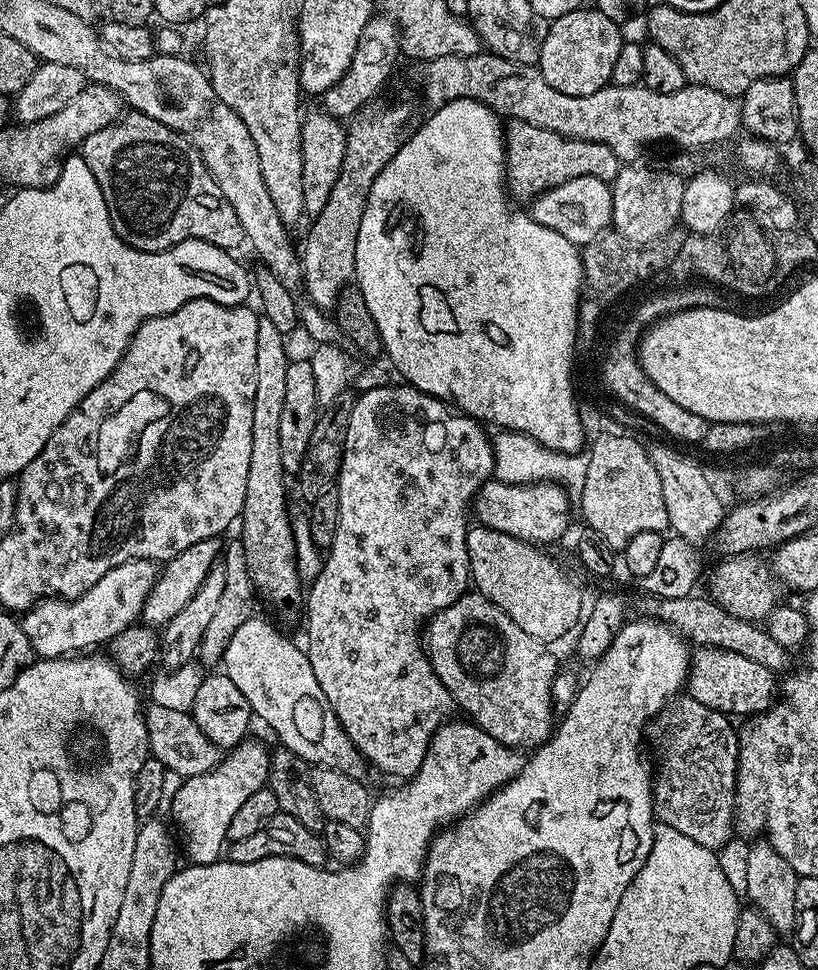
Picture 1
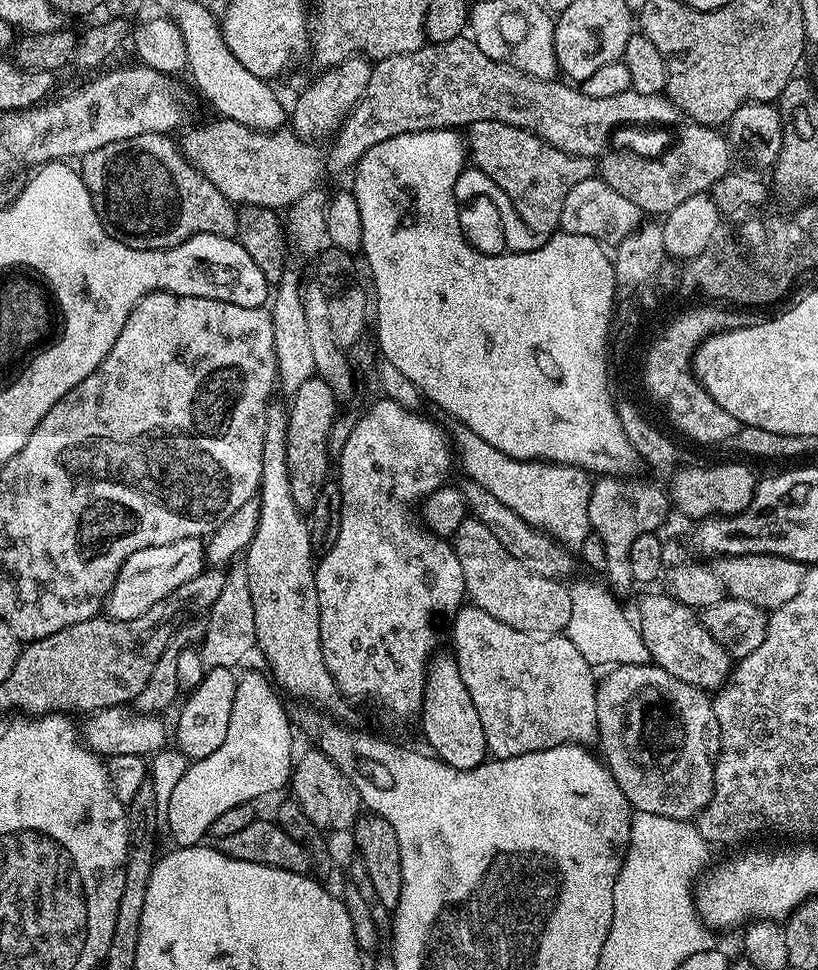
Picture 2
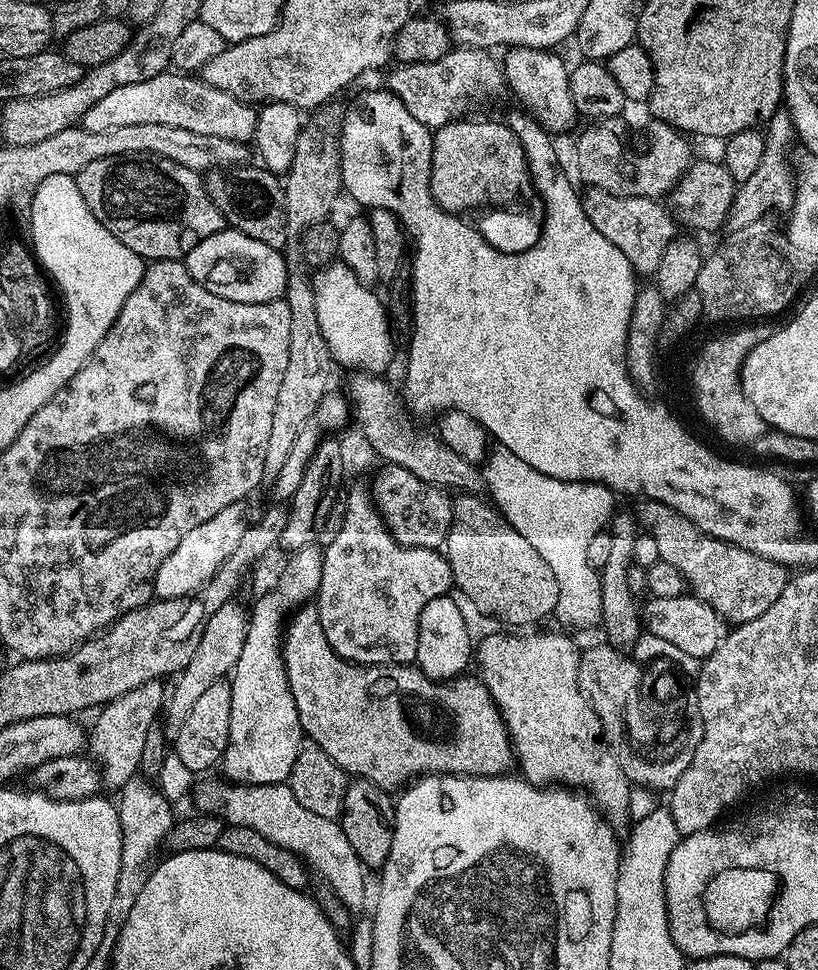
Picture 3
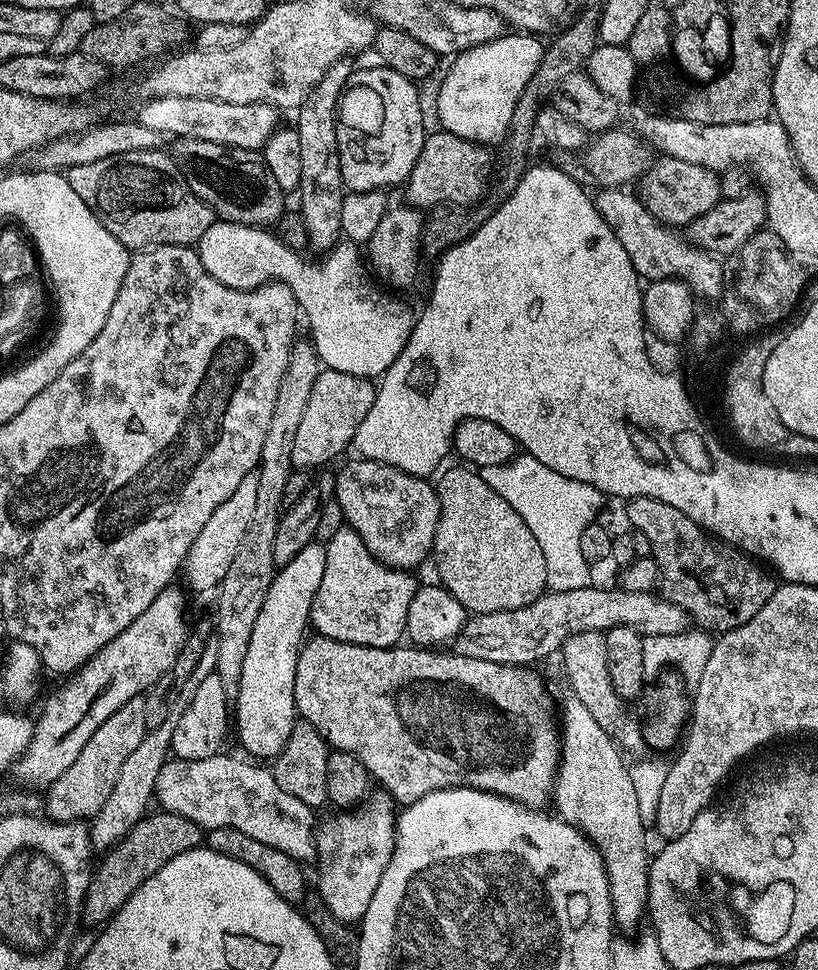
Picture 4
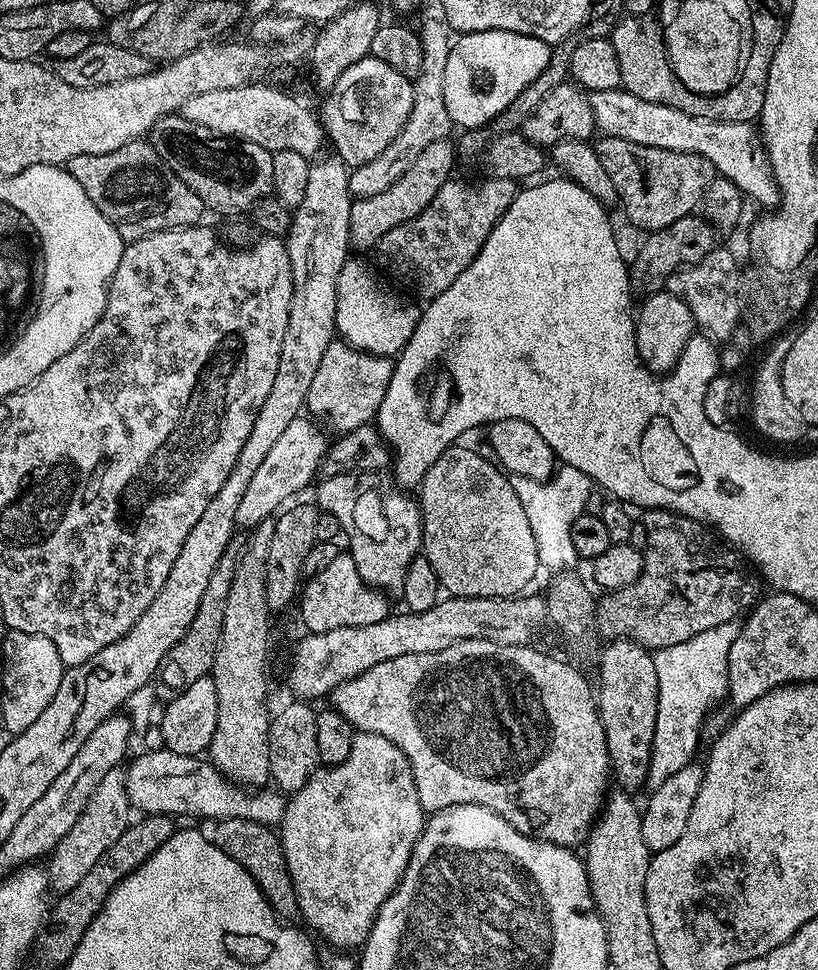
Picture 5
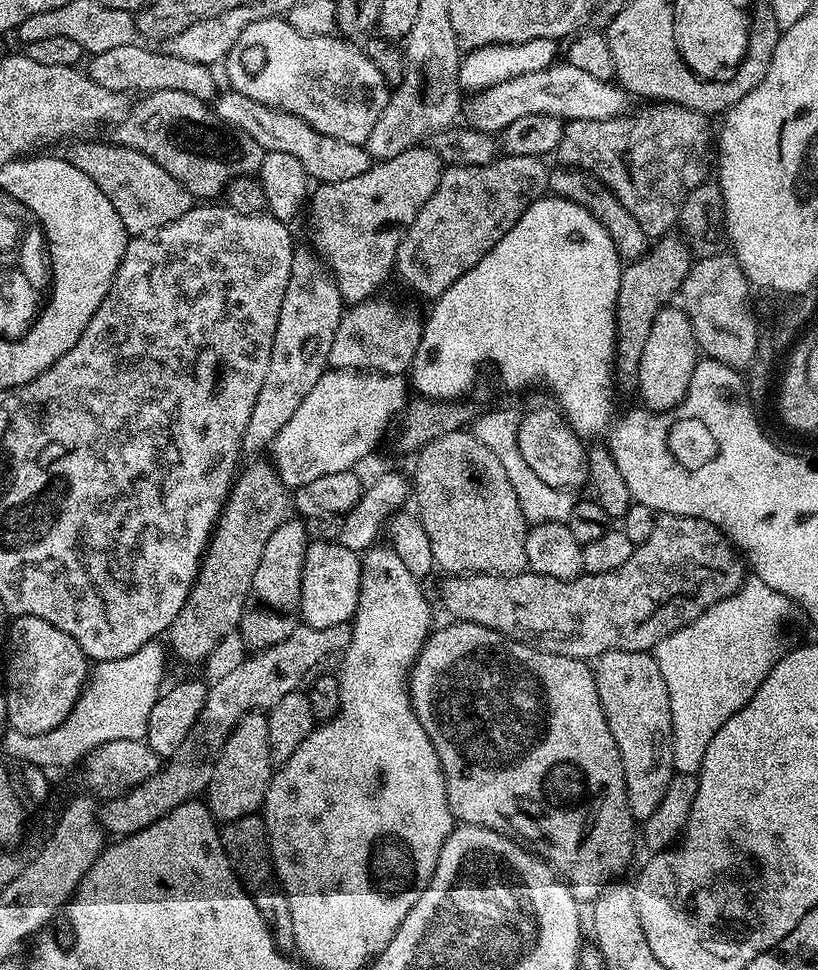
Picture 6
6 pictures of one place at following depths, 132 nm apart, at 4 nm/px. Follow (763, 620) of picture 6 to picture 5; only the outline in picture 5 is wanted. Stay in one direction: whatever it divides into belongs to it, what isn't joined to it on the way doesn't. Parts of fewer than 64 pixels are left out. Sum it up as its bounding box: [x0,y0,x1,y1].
[651,622,737,778]

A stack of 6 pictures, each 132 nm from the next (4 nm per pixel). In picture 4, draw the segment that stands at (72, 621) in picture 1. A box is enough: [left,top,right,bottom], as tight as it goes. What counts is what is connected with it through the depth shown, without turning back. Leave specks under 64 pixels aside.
[186,472,259,592]

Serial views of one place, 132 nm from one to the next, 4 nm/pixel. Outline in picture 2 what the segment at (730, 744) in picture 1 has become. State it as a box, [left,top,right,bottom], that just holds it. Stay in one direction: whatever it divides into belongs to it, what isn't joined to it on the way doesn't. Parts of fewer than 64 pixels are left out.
[596,662,720,821]

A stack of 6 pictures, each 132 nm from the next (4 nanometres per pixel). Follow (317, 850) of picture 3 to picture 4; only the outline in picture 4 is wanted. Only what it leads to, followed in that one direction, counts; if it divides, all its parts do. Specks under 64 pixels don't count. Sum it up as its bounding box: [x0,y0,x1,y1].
[154,754,314,861]

